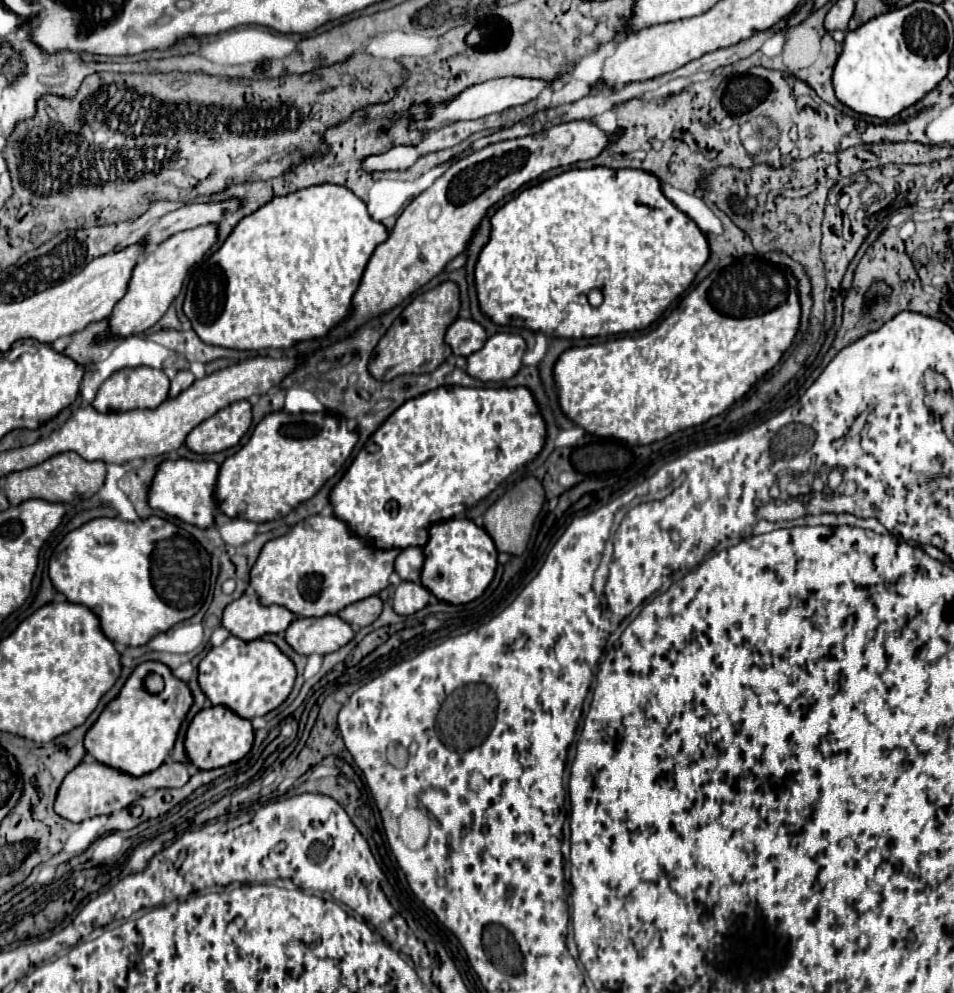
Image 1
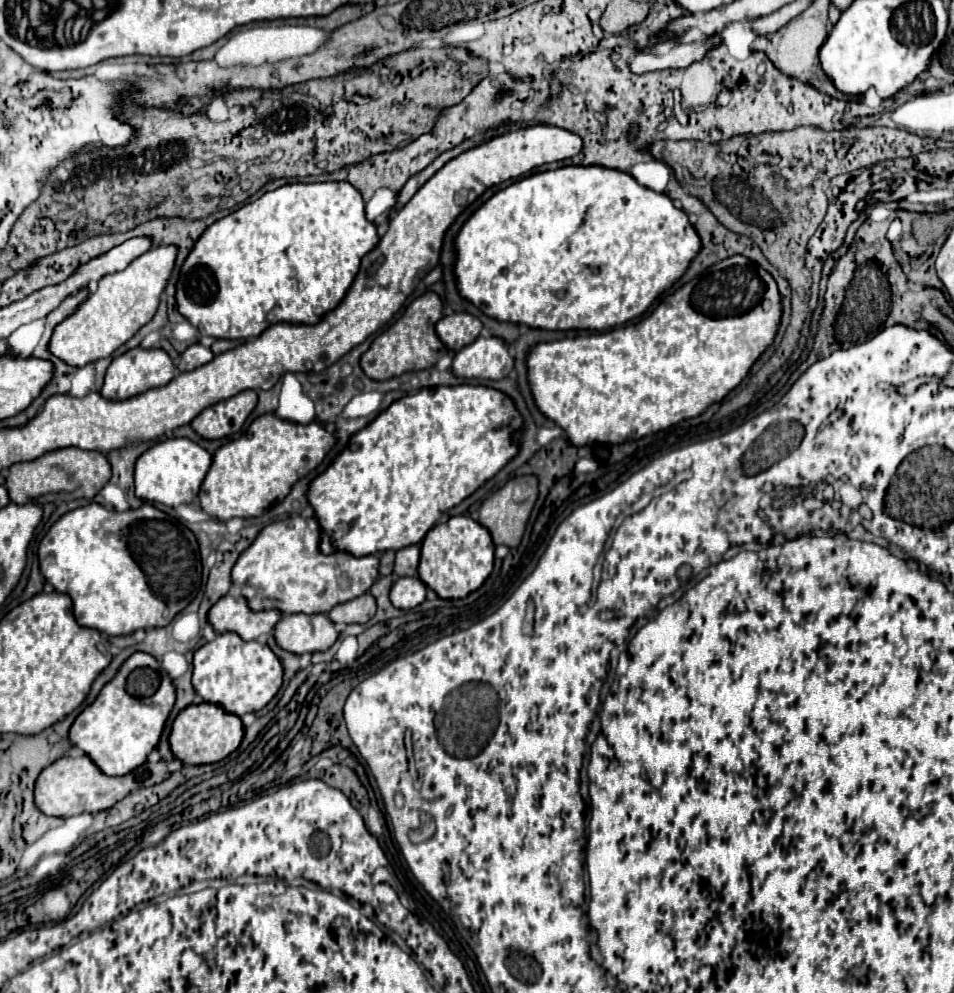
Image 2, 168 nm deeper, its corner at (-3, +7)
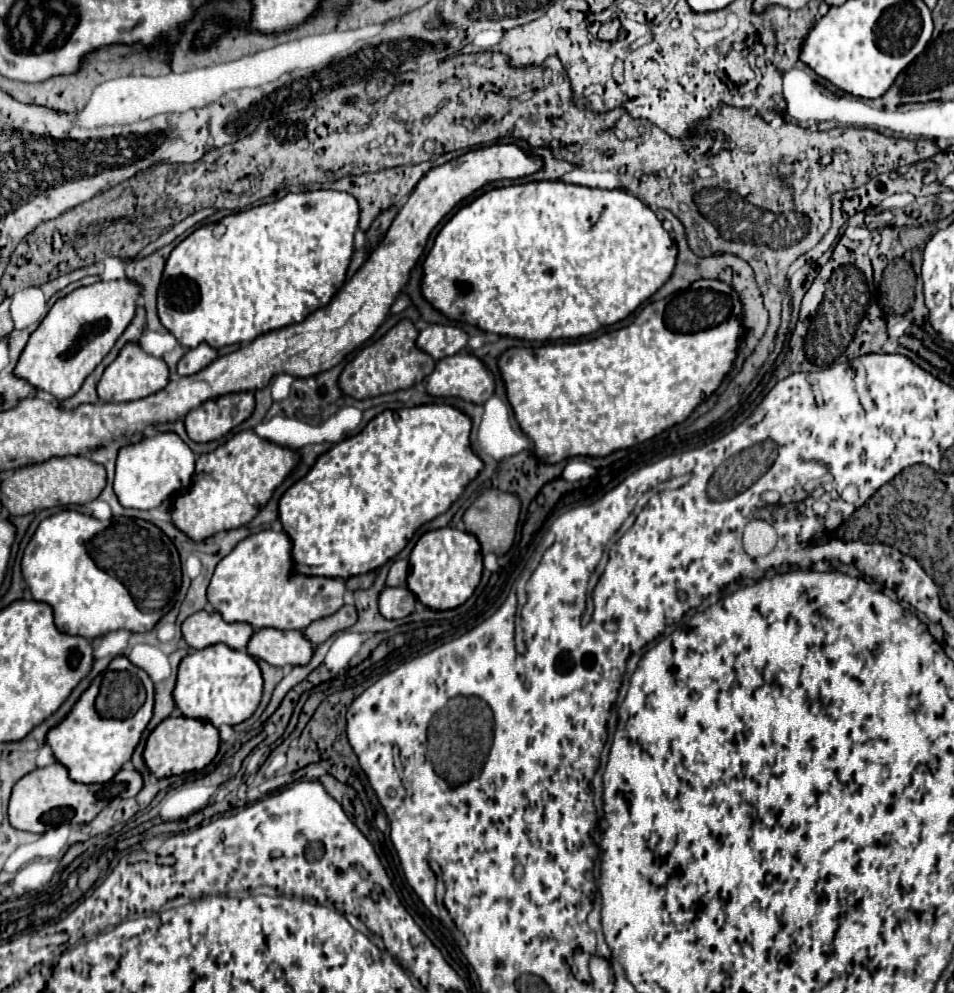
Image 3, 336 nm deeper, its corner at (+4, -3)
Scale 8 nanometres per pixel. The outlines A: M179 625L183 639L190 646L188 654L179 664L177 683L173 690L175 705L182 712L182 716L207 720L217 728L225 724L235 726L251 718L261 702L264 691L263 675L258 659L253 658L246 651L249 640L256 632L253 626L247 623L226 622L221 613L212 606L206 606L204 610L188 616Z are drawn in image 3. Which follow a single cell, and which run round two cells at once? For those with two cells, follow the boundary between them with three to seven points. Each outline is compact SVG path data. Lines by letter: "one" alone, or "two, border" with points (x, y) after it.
A: two, border (190, 650), (219, 642), (234, 649), (245, 650)

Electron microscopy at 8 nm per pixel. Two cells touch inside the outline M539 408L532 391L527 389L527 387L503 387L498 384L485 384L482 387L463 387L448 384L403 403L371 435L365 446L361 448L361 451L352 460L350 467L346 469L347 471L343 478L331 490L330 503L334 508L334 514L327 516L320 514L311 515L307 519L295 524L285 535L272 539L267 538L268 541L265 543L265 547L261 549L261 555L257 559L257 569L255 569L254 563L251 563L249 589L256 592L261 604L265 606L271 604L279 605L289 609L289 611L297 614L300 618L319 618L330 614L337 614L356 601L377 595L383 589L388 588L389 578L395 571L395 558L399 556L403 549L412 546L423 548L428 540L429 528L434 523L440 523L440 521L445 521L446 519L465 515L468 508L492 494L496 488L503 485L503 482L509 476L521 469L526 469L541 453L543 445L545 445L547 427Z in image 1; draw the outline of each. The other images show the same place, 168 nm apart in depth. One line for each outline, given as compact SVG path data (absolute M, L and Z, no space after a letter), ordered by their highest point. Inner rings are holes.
M485 384L482 387L463 387L460 385L446 385L442 388L433 389L417 396L395 409L393 413L383 422L383 425L371 435L365 446L361 448L358 455L352 460L350 467L346 469L343 478L331 490L330 503L334 508L334 515L345 521L351 530L367 539L374 547L389 549L406 549L406 547L417 546L423 548L427 543L429 528L434 523L440 523L446 519L452 519L465 515L468 508L488 497L496 488L503 485L509 476L519 470L526 469L529 464L541 453L547 435L547 427L543 421L543 415L539 411L539 405L533 397L532 391L527 387L503 387L498 384Z
M334 514L311 515L295 524L285 535L267 538L267 540L257 559L257 569L254 563L251 563L248 587L256 592L261 604L279 605L289 609L300 618L319 618L337 614L356 601L377 595L383 589L388 588L389 578L395 571L395 558L402 551L396 548L374 547L364 537L356 535L345 521Z

